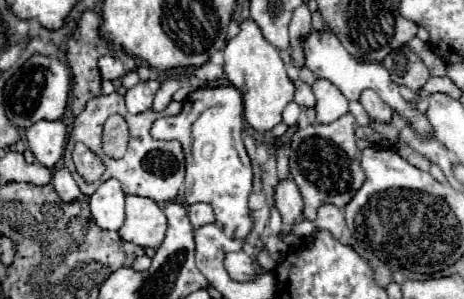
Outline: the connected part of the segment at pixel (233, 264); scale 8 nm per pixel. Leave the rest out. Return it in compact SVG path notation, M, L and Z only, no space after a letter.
M246 252L226 254L224 266L226 266L226 272L230 274L230 278L238 280L238 282L252 282L258 274L258 264Z

